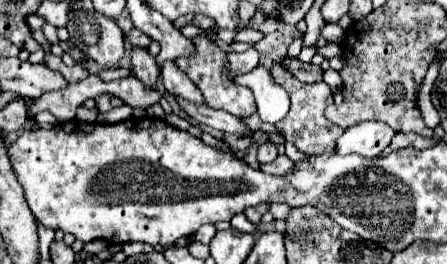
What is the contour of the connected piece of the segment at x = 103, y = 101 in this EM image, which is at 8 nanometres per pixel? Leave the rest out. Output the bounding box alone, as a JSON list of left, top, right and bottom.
[94,94,124,112]

